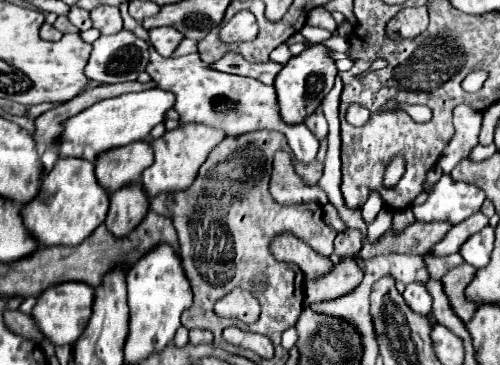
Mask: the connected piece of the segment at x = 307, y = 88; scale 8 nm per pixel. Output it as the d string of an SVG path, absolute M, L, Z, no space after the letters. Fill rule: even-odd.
M310 44L304 52L300 52L298 56L292 56L288 64L276 76L274 86L278 92L280 114L284 120L288 120L288 124L304 122L304 116L308 116L308 112L316 112L318 106L322 104L322 98L334 86L334 78L338 70L336 70L336 62L330 56L330 52L332 50L328 50L322 44Z

